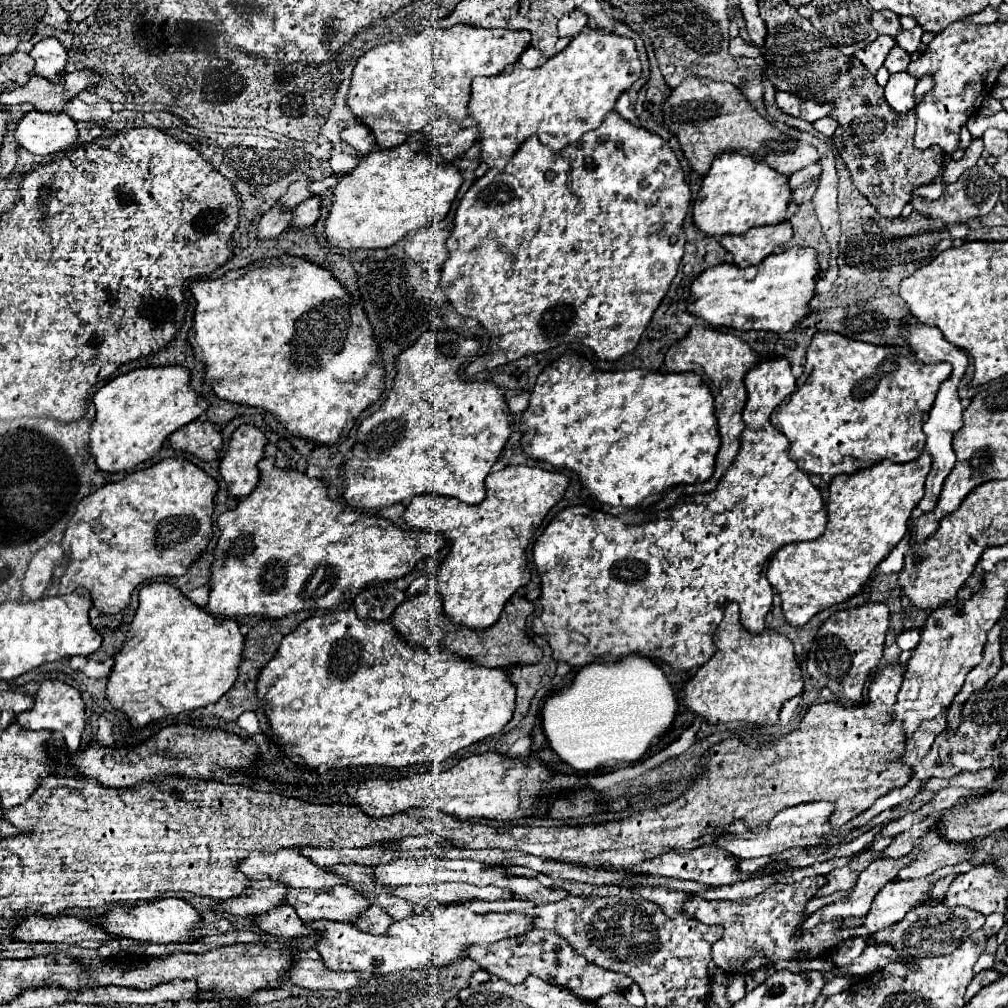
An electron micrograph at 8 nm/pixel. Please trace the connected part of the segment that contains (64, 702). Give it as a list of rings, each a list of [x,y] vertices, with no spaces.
[[[43,681],[37,695],[35,695],[35,705],[31,711],[25,711],[25,713],[19,713],[17,715],[17,723],[23,727],[23,729],[31,729],[31,731],[55,731],[55,733],[61,733],[63,735],[63,741],[65,745],[61,747],[53,747],[47,749],[47,755],[61,767],[69,767],[71,765],[71,757],[75,755],[75,751],[81,749],[81,735],[83,735],[83,729],[85,729],[85,705],[83,705],[83,699],[81,699],[81,693],[71,687],[71,685],[65,685],[63,681]]]

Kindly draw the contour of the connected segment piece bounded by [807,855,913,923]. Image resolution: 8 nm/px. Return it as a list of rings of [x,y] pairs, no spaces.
[[[899,857],[899,859],[877,859],[873,861],[865,871],[859,873],[855,887],[849,891],[847,897],[815,911],[807,921],[833,921],[833,919],[845,919],[845,917],[863,917],[869,907],[871,899],[883,889],[885,883],[893,881],[907,863],[911,863],[913,857]]]

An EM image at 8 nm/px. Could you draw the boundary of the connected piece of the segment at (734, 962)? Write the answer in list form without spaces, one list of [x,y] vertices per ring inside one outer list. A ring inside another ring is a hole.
[[[823,875],[805,877],[803,881],[797,881],[793,885],[771,885],[763,895],[757,895],[755,899],[749,899],[749,901],[739,901],[739,903],[705,901],[695,895],[691,897],[691,901],[687,901],[689,907],[685,911],[687,915],[699,919],[701,923],[725,927],[727,933],[723,933],[723,937],[713,945],[713,961],[717,963],[717,967],[721,967],[725,973],[749,973],[759,969],[767,961],[773,963],[777,959],[791,959],[799,955],[799,951],[803,951],[803,955],[813,959],[813,957],[825,955],[827,949],[831,949],[833,931],[841,927],[841,921],[823,923],[819,925],[819,931],[802,931],[798,936],[795,931],[799,923],[803,923],[805,903],[815,895],[817,885],[819,887],[823,885]],[[749,961],[751,965],[745,965]]]

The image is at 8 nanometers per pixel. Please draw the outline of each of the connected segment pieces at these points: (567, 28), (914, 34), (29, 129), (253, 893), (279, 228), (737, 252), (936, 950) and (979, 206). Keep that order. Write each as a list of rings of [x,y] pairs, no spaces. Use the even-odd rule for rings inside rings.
[[[579,9],[565,13],[559,19],[559,37],[575,37],[587,25],[587,15]]]
[[[915,27],[915,29],[911,29],[911,31],[901,31],[897,37],[895,37],[895,41],[897,41],[897,45],[901,47],[901,49],[905,49],[909,55],[911,53],[915,53],[917,49],[919,49],[919,45],[921,45],[921,35],[923,35],[925,31],[923,31],[923,27]]]
[[[33,109],[21,117],[13,135],[17,145],[29,153],[47,157],[75,143],[77,125],[65,113],[41,113]]]
[[[253,881],[247,895],[223,901],[219,909],[233,913],[233,915],[263,915],[279,905],[287,905],[287,891],[289,887],[283,883],[271,881]]]
[[[281,207],[269,209],[257,225],[257,239],[275,239],[289,227],[289,221],[291,221],[289,211],[283,211]]]
[[[781,221],[777,225],[753,227],[745,235],[723,237],[721,245],[733,253],[733,261],[739,267],[757,265],[763,257],[775,253],[777,247],[785,247],[793,237],[793,227],[789,221]]]
[[[927,899],[917,907],[911,907],[899,923],[873,933],[871,937],[877,943],[889,943],[901,957],[935,957],[951,953],[957,947],[957,943],[961,943],[965,937],[981,929],[983,923],[985,923],[983,913],[971,911],[967,907],[947,907],[943,901],[933,903],[931,899]]]
[[[985,165],[985,167],[971,167],[955,183],[945,185],[943,195],[939,199],[929,201],[923,197],[913,197],[911,205],[923,217],[937,219],[951,225],[951,223],[967,223],[973,217],[987,215],[995,207],[997,199],[999,199],[999,175],[993,171],[991,165]]]

